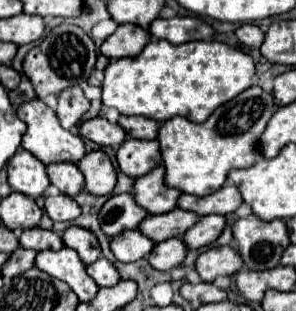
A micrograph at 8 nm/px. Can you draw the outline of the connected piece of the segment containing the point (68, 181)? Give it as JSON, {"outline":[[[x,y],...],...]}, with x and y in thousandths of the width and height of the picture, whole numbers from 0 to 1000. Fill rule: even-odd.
{"outline":[[[186,521],[159,534],[159,566],[179,598],[199,605],[220,630],[253,630],[280,611],[280,559],[260,540],[260,527],[226,521]]]}

